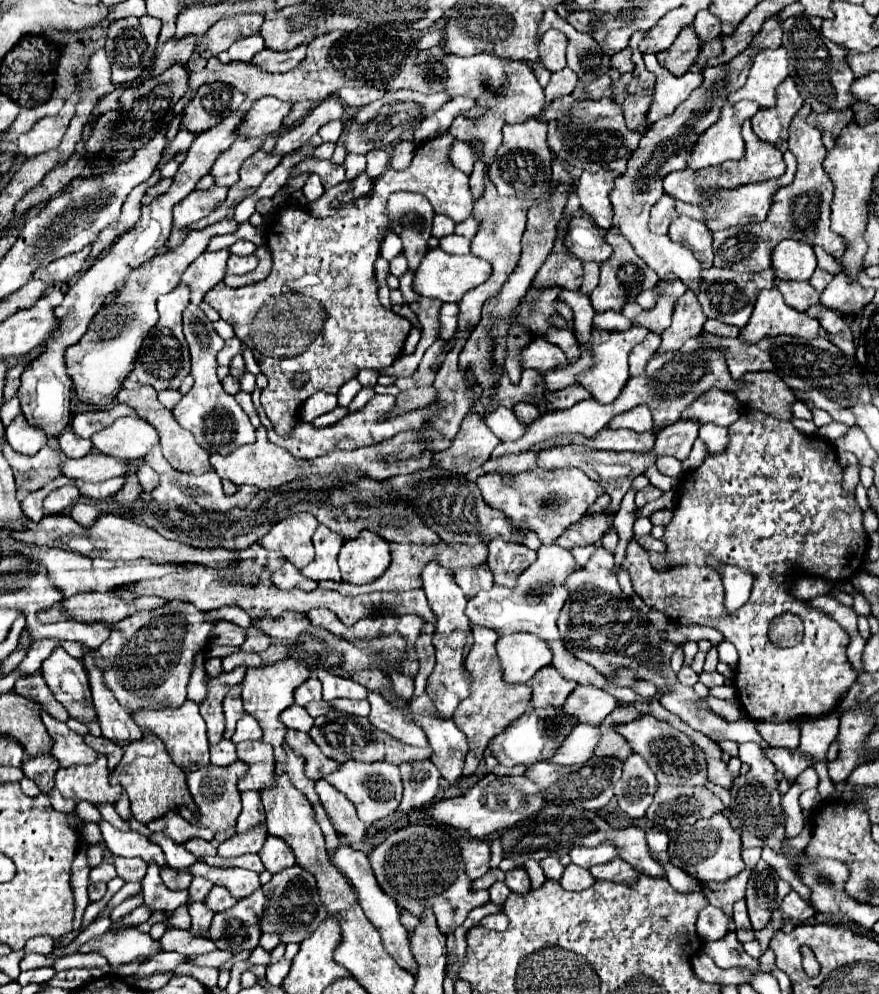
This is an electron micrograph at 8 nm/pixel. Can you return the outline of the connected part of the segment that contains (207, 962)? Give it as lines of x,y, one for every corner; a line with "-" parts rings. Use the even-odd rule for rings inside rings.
210,952
210,954
202,954
202,956
194,956
192,962
194,966
214,966
214,968
220,968
224,962
228,962
234,954
232,952

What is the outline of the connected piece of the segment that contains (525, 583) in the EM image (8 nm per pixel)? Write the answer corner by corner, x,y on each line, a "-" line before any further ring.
550,544
550,546
540,546
538,550
538,560
524,570
524,574
520,574
520,578
516,580
514,588
506,588
506,586
492,586
490,590
480,590
480,594
476,594
476,598
468,600
466,606
466,616
470,618
472,624
476,626
486,626
486,628
494,628
498,634
512,634
512,632
532,632
540,638
544,638
548,642
548,646
554,652
554,662
552,666
556,670
560,670
560,674
568,680
574,680
578,684
594,684
598,688
604,688
608,684
614,686
632,686
636,680
636,674
632,674
632,670
628,668
620,668
616,676
602,676
600,672
596,672
592,666
588,666
586,662
580,662
578,658
574,658
562,644
560,636
558,636
558,628
556,628
556,620
558,614
564,606
564,602
568,600
568,586
566,586
566,578
580,570
580,566
576,566
576,560
572,558
568,548
562,548
558,544

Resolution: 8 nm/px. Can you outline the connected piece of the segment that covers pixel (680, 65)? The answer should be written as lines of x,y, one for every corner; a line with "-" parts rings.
686,26
668,50
658,52
658,62
660,66
668,68
674,76
680,76
692,68
692,64
700,54
700,48
702,48
702,40
698,38
692,26

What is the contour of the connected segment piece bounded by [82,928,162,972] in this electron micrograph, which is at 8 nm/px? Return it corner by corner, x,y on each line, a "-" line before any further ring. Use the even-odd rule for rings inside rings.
132,928
118,934
104,934
92,938
82,946
82,952
88,950
102,954
108,960
112,972
116,972
124,964
130,964
140,958
150,958
152,954
162,952
162,946
160,940
154,940
150,934

